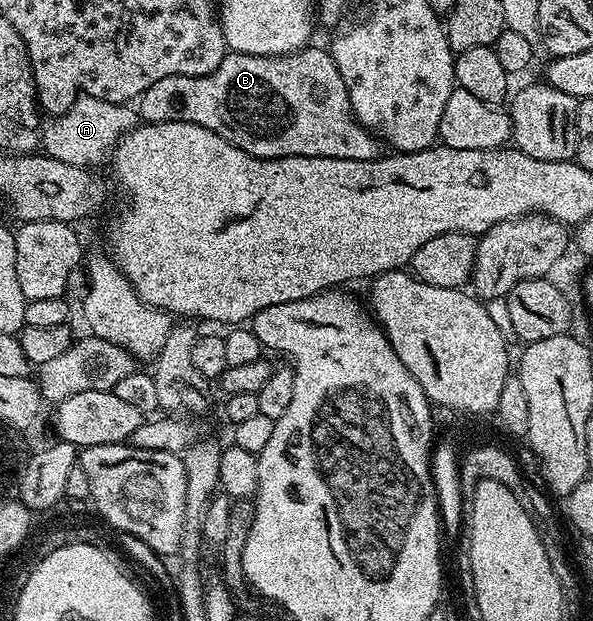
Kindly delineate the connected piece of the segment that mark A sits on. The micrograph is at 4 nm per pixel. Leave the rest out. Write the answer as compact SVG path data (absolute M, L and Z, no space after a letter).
M80 94L66 114L50 117L42 125L41 148L46 155L57 158L57 162L69 162L69 166L95 170L98 164L108 163L120 138L126 132L132 132L139 123L139 113L130 103L112 105Z

